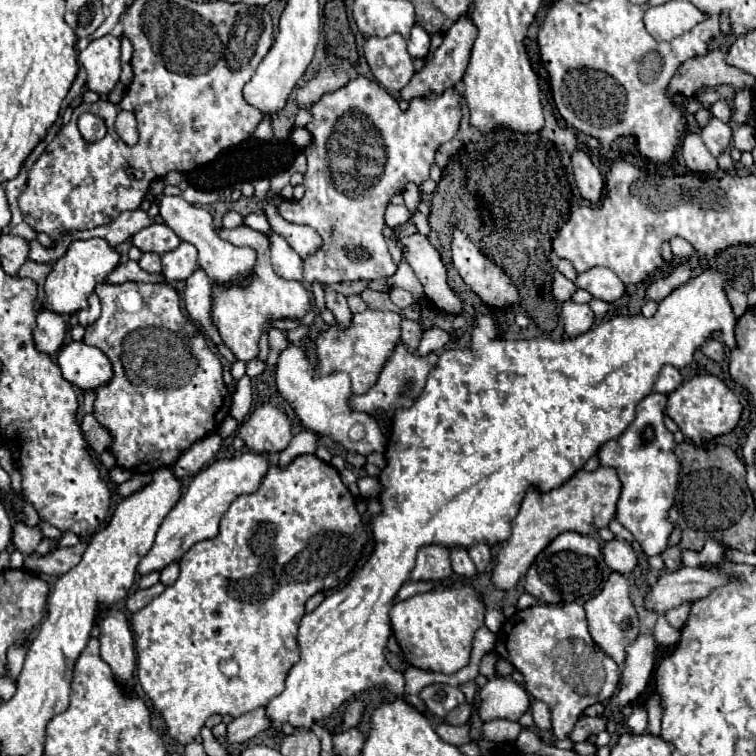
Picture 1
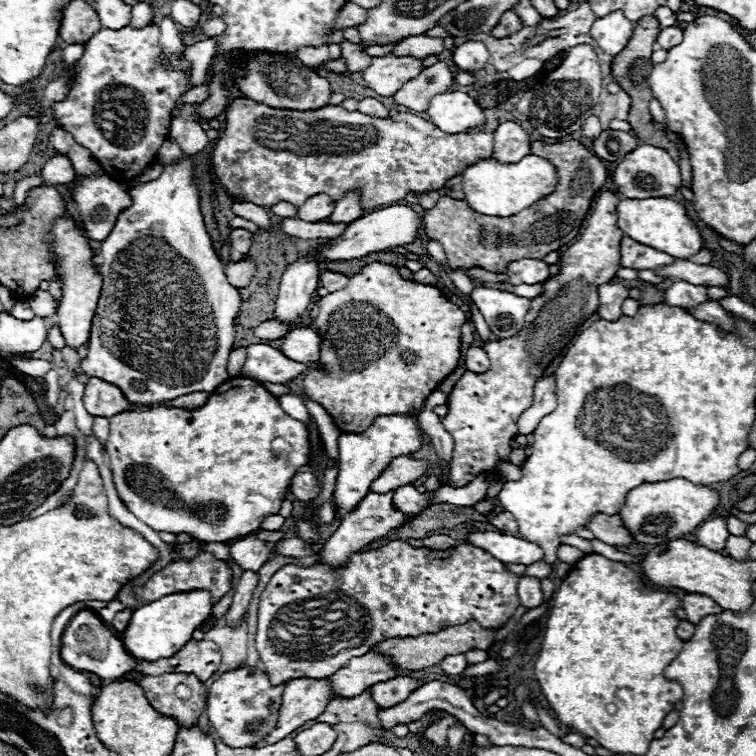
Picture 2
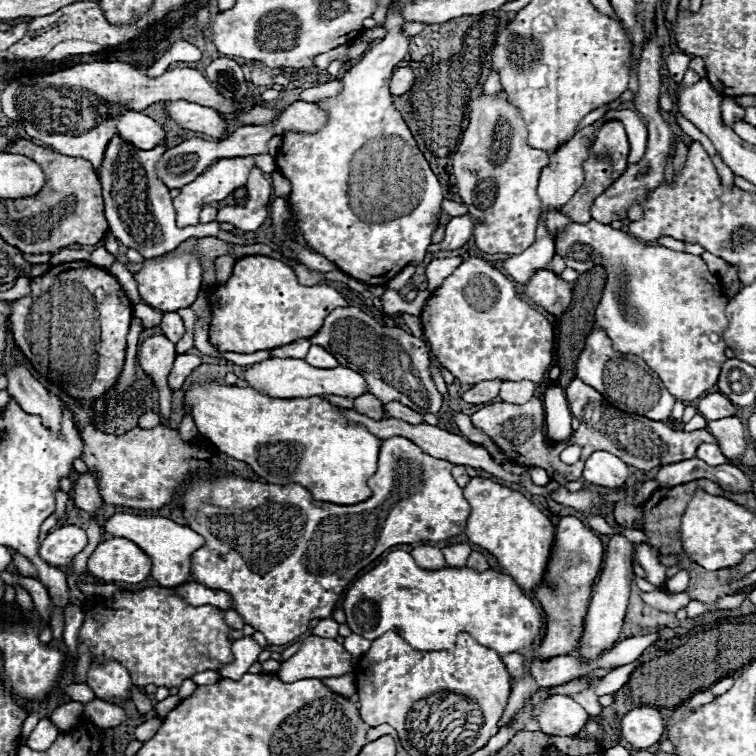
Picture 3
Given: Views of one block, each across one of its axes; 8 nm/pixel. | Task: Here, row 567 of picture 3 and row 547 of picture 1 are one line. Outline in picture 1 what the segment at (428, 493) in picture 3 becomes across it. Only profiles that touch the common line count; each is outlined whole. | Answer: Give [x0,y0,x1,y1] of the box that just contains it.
[132,454,368,744]

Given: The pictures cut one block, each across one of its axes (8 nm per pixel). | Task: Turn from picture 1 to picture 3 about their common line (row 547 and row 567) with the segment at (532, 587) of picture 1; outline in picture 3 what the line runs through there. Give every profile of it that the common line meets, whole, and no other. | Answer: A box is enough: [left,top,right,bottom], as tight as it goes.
[534,516,602,660]

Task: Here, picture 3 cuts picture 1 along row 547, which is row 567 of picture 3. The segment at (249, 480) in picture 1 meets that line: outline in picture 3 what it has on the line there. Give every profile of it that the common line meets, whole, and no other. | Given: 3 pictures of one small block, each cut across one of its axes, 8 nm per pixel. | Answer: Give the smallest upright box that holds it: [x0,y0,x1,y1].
[104,512,206,588]

